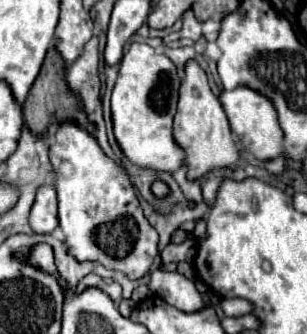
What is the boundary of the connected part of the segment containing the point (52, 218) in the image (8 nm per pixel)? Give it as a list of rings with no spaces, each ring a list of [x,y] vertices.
[[[40,187],[30,213],[30,227],[36,233],[52,233],[58,227],[58,199],[54,187]]]

